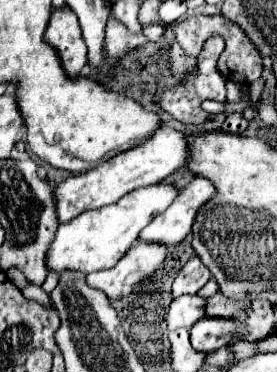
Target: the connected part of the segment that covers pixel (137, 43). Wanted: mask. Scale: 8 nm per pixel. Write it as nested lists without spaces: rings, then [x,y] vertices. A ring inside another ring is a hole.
[[[114,17],[108,19],[108,25],[106,25],[106,51],[112,59],[122,61],[128,53],[144,47],[146,43],[148,43],[146,35],[134,35],[120,21],[116,21]]]

